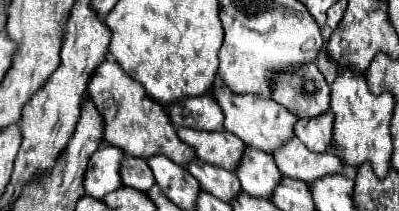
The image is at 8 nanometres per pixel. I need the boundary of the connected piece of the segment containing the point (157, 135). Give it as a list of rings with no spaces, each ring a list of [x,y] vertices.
[[[107,57],[91,75],[87,83],[87,97],[95,103],[99,109],[99,115],[103,115],[103,141],[107,145],[119,147],[125,155],[131,157],[143,157],[149,155],[165,155],[177,165],[185,167],[191,159],[195,159],[195,153],[189,145],[179,141],[175,127],[169,121],[167,111],[155,103],[143,87],[139,87],[137,81],[133,81],[121,67],[115,63],[113,57]]]

